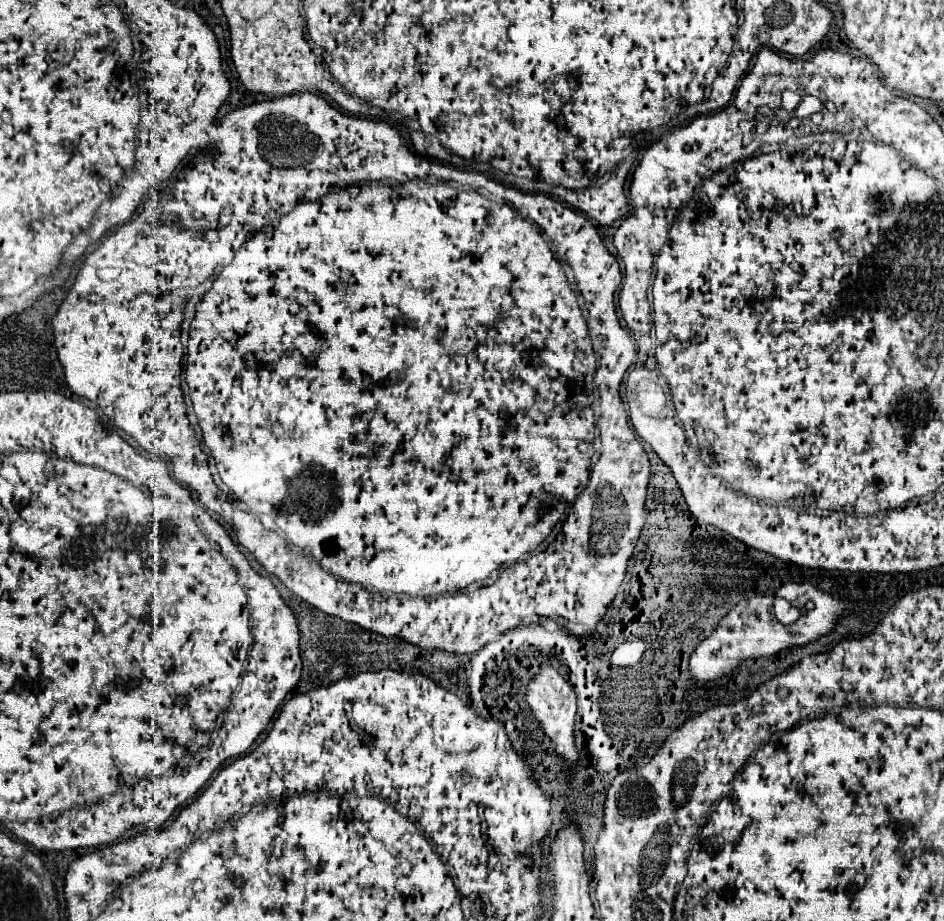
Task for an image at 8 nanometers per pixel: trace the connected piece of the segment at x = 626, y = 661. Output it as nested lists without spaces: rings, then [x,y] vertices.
[[[624,642],[612,652],[610,664],[612,666],[632,666],[642,658],[642,654],[644,654],[644,642]]]

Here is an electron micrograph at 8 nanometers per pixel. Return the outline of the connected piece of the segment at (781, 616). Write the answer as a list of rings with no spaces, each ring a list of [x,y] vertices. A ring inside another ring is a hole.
[[[776,598],[774,602],[774,612],[776,612],[776,618],[782,622],[782,624],[792,624],[796,622],[796,618],[800,616],[800,610],[794,608],[790,602],[782,600],[782,598]]]

